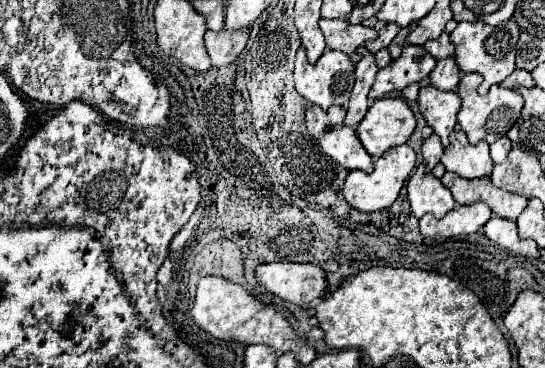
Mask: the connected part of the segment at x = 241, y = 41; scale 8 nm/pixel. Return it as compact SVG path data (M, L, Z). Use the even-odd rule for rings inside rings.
M208 30L204 34L204 44L212 60L212 66L220 68L220 66L232 64L246 48L246 40L248 40L248 32L226 32L226 30L210 32Z

